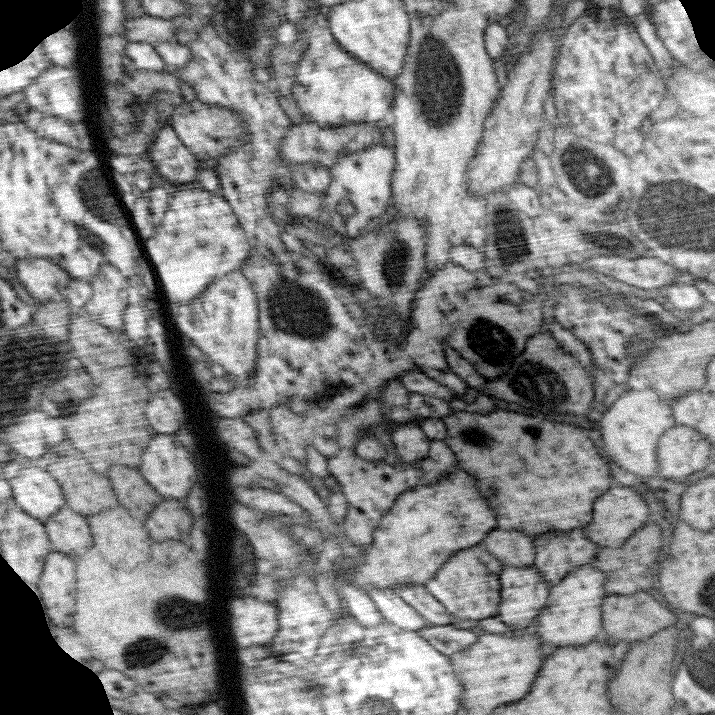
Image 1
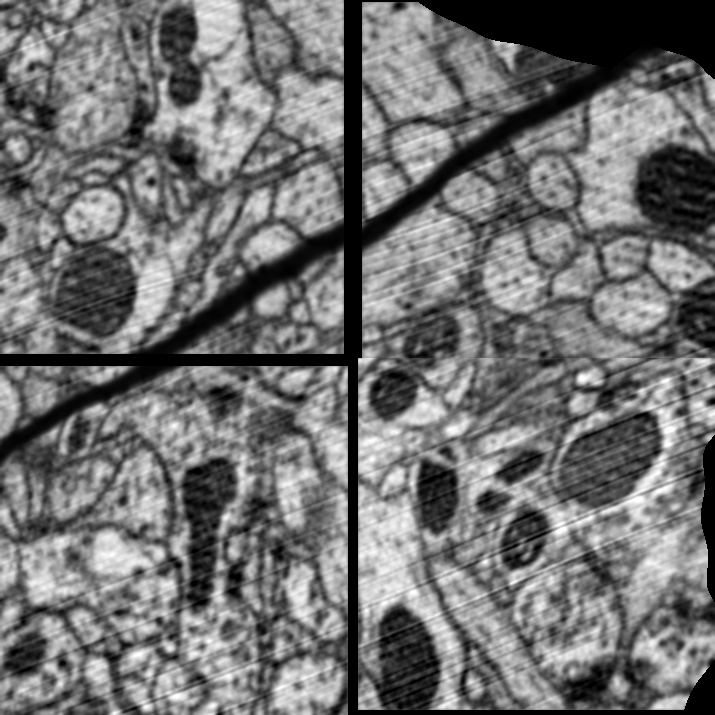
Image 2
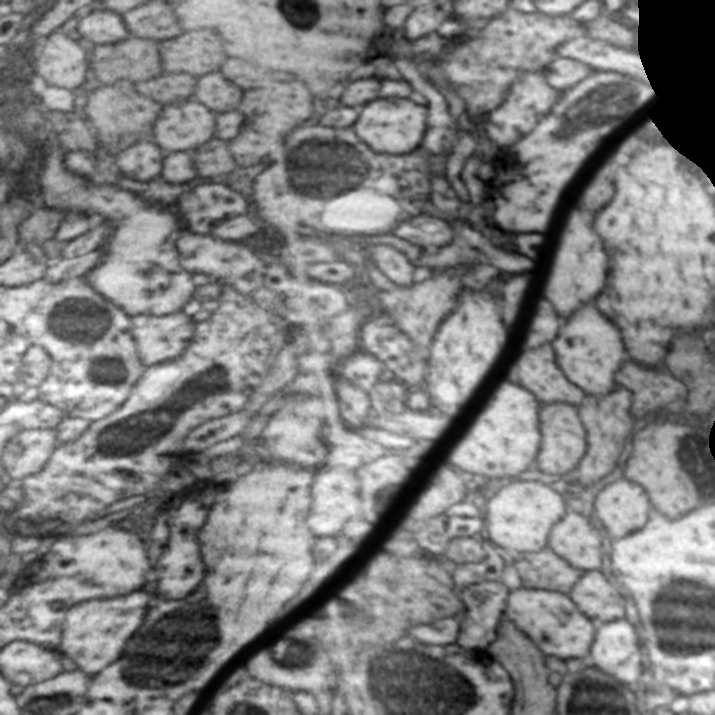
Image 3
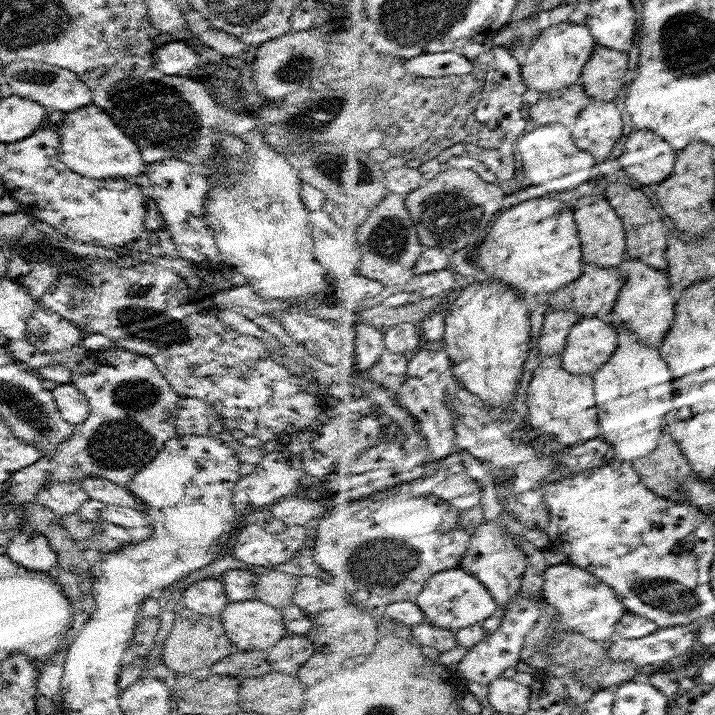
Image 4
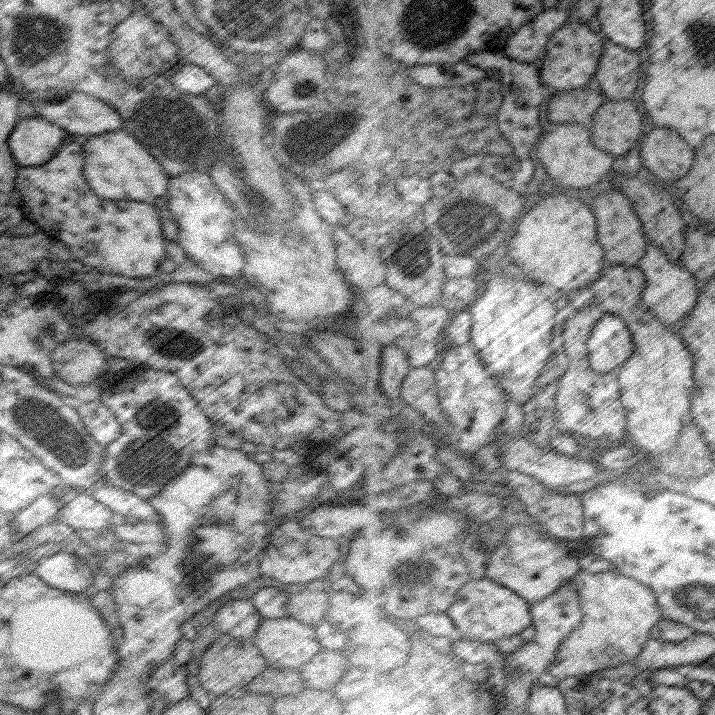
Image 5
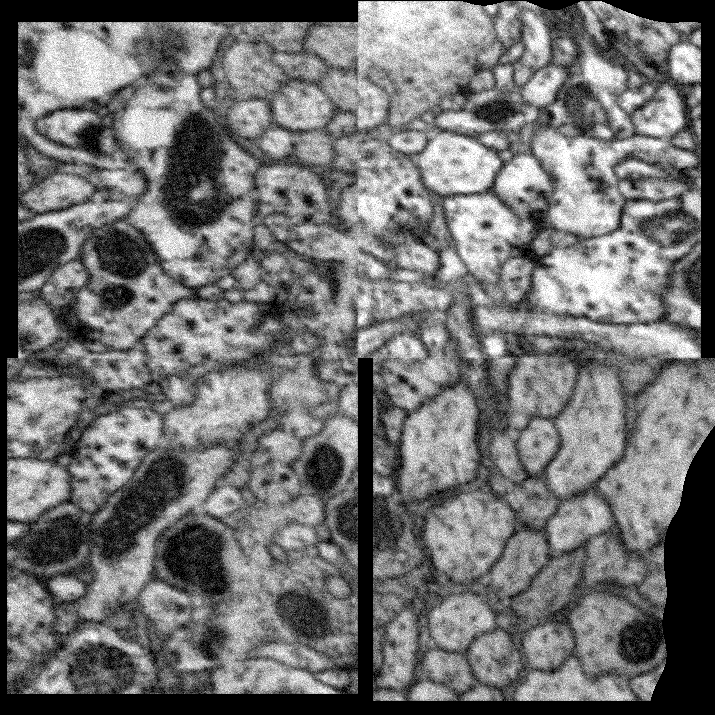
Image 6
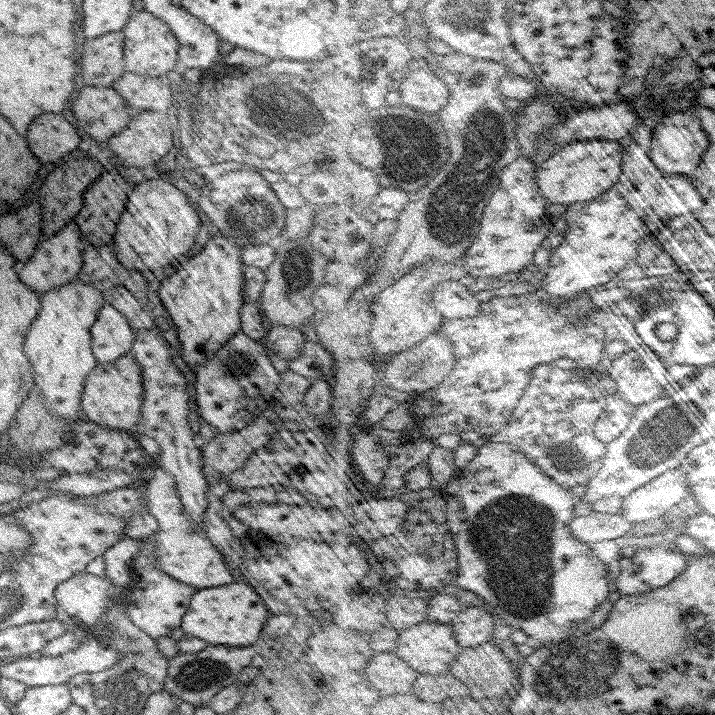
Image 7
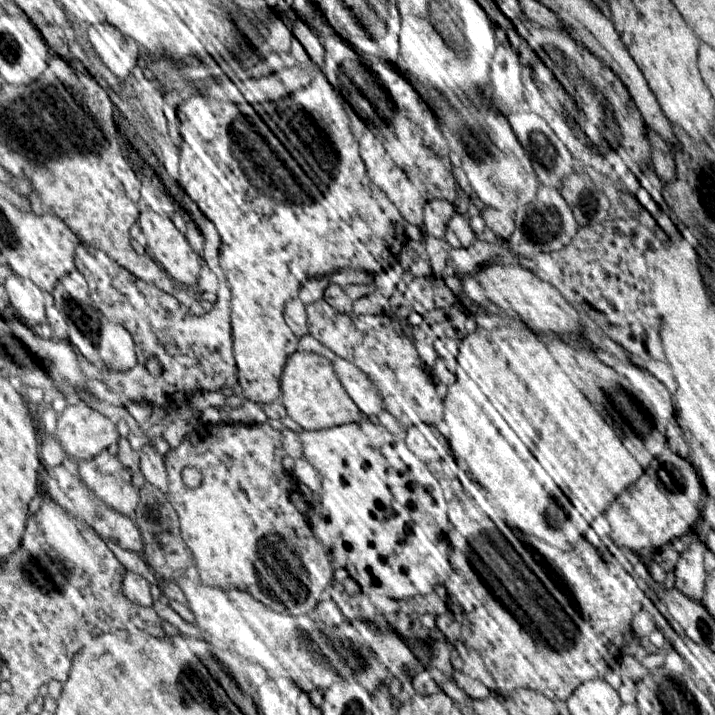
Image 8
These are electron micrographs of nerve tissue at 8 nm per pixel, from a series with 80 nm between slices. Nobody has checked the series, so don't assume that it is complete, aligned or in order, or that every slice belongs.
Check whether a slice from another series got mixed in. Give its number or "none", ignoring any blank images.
8

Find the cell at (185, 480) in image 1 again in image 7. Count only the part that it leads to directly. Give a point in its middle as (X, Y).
(430, 647)

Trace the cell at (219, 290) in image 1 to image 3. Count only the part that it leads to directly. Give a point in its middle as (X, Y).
(154, 338)

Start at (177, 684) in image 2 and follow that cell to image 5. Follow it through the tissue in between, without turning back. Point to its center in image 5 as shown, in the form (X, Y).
(77, 361)

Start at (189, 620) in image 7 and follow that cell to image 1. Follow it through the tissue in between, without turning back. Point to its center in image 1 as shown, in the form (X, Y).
(247, 622)

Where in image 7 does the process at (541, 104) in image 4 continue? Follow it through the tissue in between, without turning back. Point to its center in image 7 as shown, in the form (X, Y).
(141, 93)

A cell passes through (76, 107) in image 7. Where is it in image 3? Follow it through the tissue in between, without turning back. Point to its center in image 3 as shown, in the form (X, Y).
(576, 539)

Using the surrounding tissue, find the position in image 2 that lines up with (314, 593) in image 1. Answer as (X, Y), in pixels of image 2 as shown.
(167, 230)

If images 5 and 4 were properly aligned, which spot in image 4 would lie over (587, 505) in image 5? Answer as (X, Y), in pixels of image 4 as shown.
(558, 499)

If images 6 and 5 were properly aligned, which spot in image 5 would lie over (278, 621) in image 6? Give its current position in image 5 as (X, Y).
(407, 101)

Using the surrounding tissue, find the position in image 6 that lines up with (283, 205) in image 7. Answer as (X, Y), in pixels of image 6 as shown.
(327, 526)

